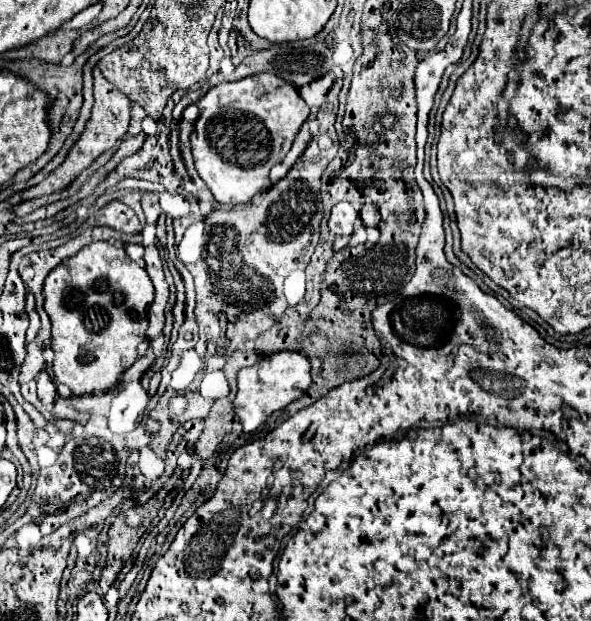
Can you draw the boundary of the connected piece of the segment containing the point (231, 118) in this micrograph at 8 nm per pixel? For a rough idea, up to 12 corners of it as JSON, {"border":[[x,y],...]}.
{"border":[[281,76],[197,102],[195,168],[215,200],[251,202],[309,106]]}

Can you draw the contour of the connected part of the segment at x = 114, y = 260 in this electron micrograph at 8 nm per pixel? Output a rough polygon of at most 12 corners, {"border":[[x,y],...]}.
{"border":[[121,242],[49,272],[55,380],[105,392],[139,358],[153,284]]}

